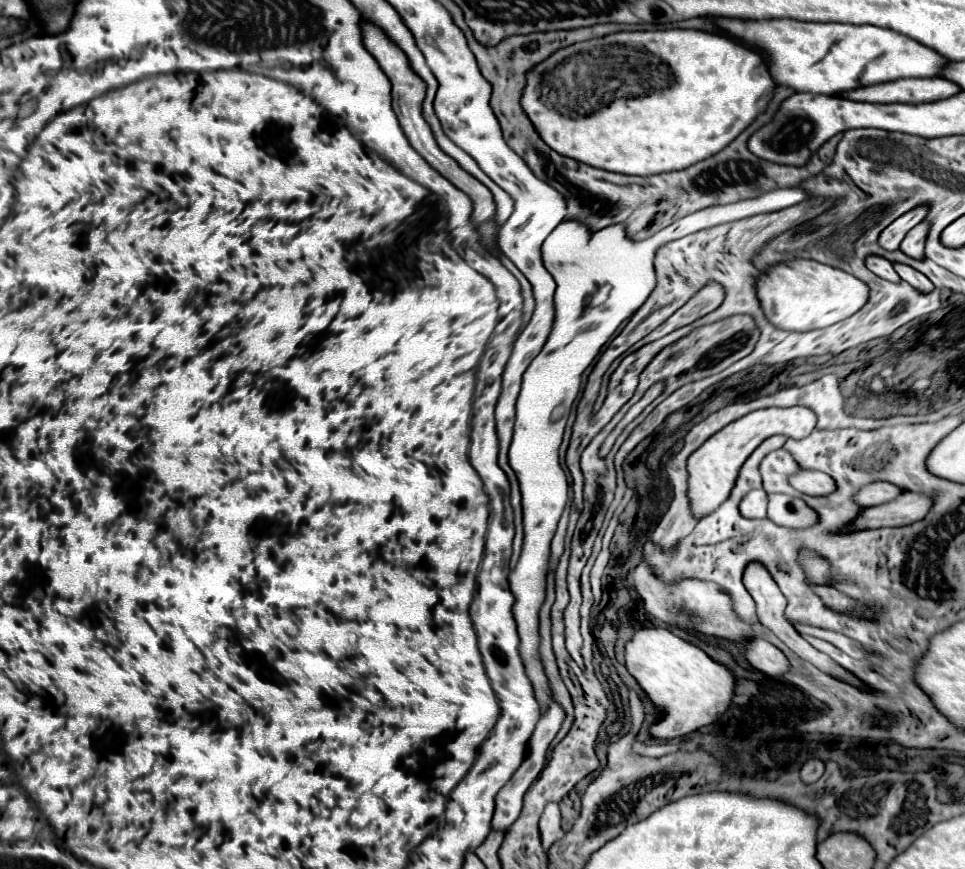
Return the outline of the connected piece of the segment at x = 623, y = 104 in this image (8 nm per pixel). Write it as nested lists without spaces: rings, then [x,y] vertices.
[[[702,30],[616,32],[560,48],[528,70],[520,106],[554,152],[608,172],[652,176],[684,170],[720,152],[766,110],[774,88],[764,60],[722,34]]]

